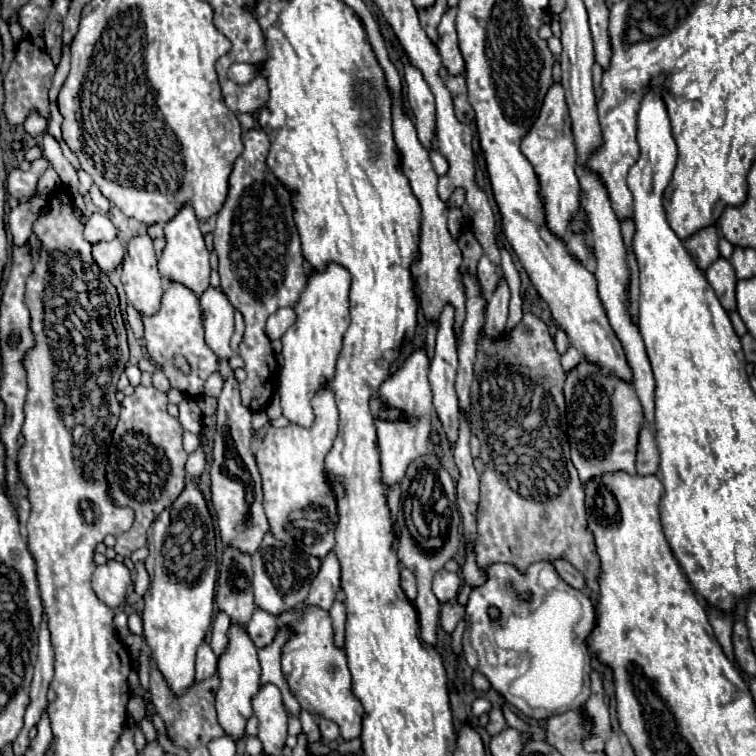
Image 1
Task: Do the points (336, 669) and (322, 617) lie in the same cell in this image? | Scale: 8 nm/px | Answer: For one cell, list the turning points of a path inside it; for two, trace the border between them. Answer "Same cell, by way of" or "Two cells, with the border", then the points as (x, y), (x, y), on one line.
Same cell, by way of (330, 649)

